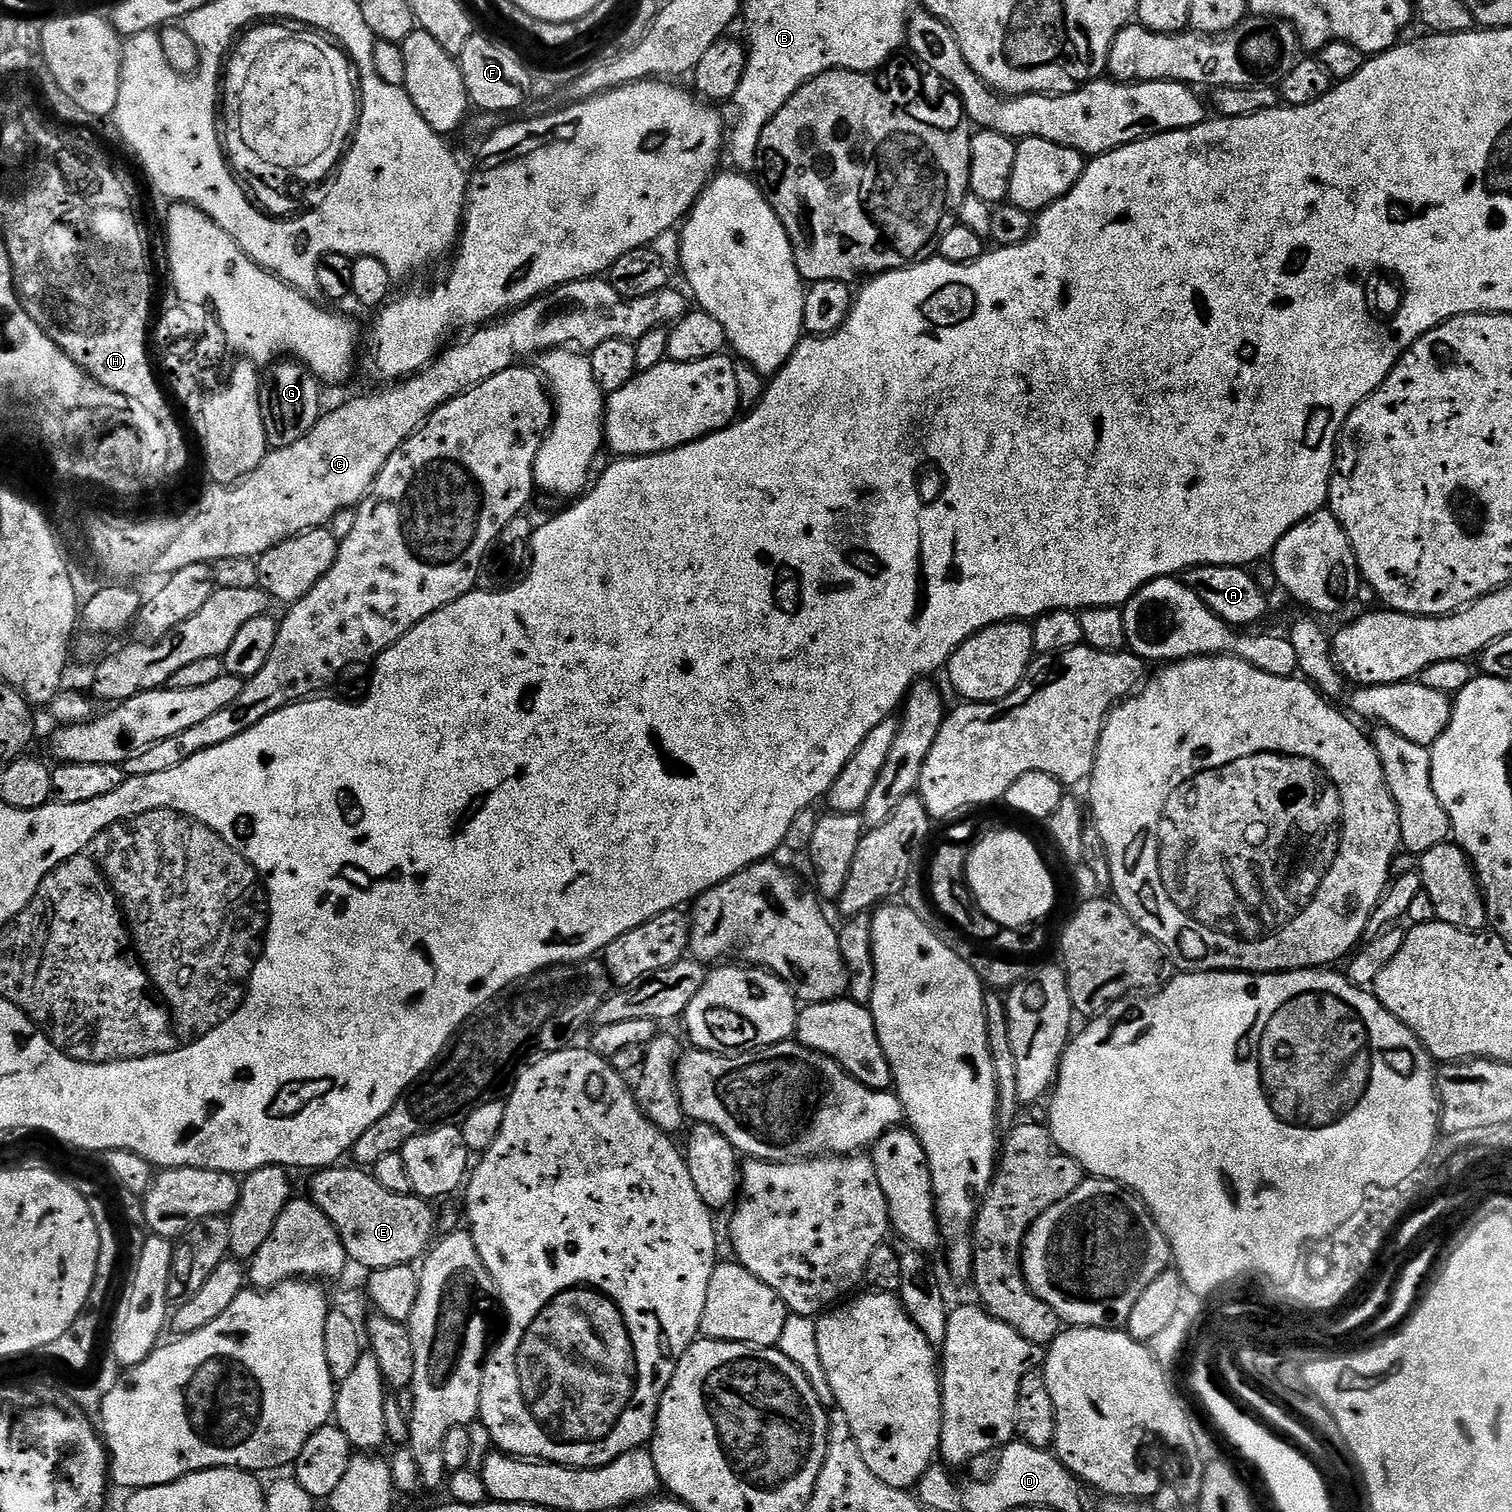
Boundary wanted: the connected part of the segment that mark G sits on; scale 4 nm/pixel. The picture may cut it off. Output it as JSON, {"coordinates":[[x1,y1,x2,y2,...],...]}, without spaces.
{"coordinates":[[280,360,267,369,261,383,260,405,271,449,293,445,316,425,324,410,320,388,321,381,299,361]]}

